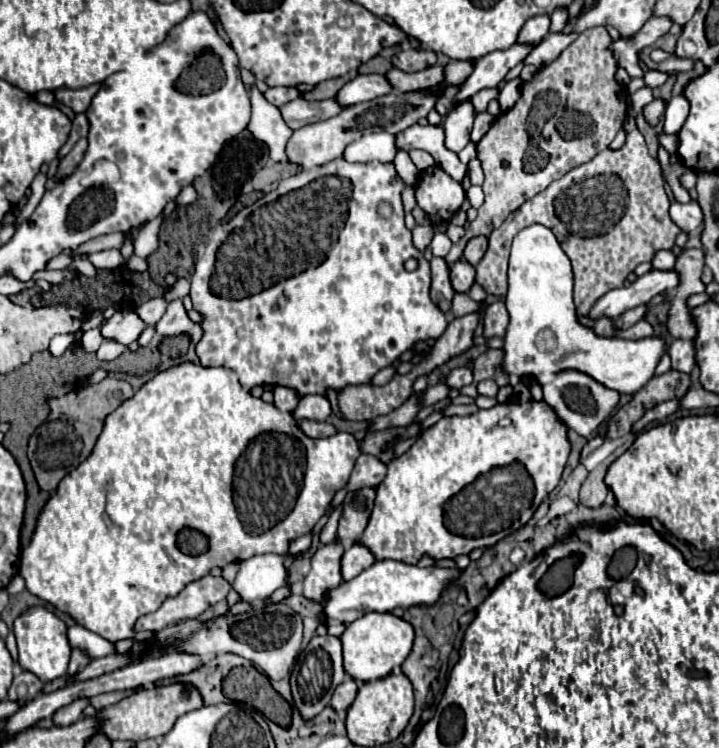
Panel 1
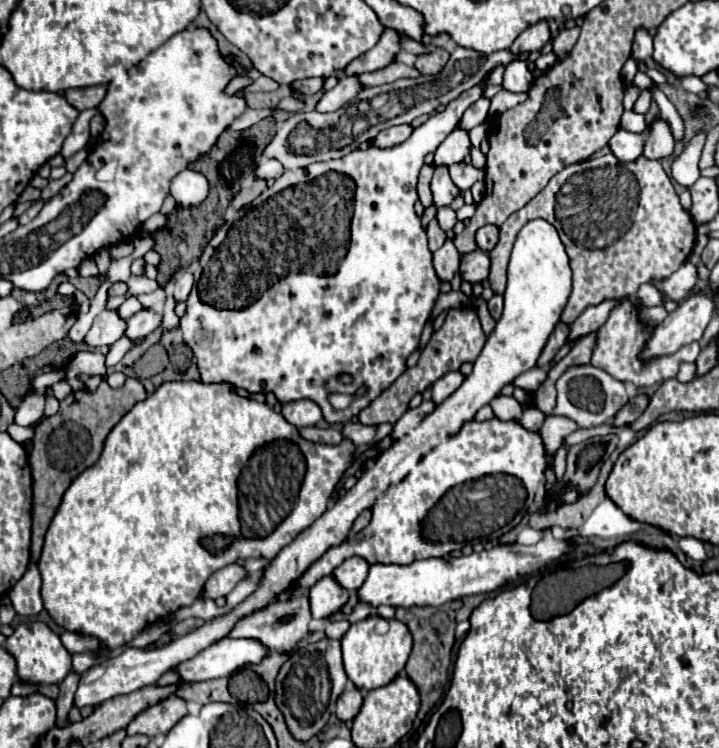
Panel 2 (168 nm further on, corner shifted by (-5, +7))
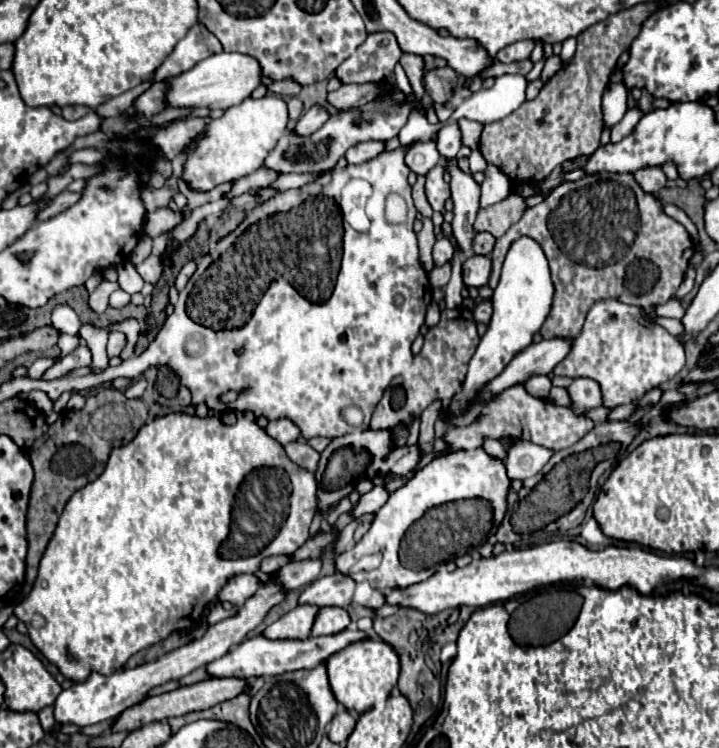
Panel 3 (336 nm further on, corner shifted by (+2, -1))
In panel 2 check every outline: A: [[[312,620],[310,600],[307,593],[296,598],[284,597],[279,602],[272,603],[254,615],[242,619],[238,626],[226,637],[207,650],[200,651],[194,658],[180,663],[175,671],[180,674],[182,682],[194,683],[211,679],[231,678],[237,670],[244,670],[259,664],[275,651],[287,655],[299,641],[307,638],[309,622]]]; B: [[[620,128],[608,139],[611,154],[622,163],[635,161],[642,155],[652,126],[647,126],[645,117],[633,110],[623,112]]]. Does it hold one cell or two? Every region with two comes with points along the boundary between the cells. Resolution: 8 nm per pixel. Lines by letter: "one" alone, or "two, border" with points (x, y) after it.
A: two, border (228, 637), (257, 638), (270, 651)
B: two, border (621, 126), (631, 131), (641, 131), (647, 127)

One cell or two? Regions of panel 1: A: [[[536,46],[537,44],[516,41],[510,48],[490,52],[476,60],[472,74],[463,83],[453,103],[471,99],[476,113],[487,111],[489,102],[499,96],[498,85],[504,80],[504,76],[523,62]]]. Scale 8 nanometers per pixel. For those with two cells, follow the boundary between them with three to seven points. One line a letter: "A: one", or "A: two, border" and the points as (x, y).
A: two, border (497, 87), (495, 85), (482, 87), (471, 98)

